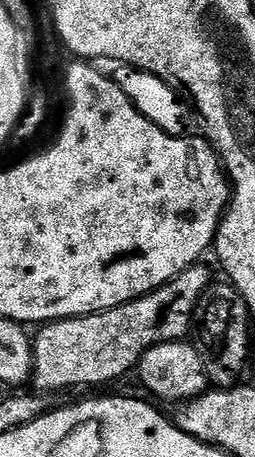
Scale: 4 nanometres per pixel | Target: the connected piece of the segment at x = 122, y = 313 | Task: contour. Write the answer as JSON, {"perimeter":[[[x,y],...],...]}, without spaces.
{"perimeter":[[[197,263],[174,280],[125,305],[85,317],[67,317],[64,321],[41,324],[32,343],[31,384],[41,394],[53,395],[63,389],[108,385],[126,376],[139,366],[142,355],[150,347],[168,341],[184,341],[187,333],[189,336],[196,306],[209,284],[207,267],[204,263]]]}

